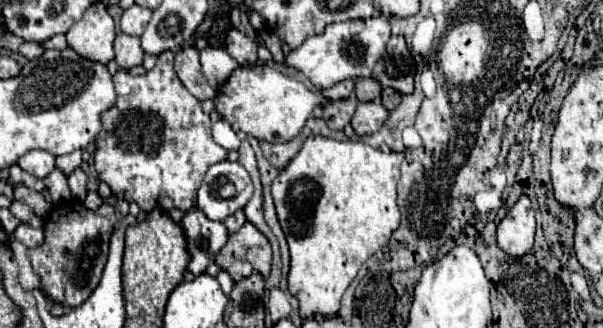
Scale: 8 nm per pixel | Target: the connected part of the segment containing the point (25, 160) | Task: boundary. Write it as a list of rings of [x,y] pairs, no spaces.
[[[29,151],[27,155],[23,155],[17,163],[23,171],[43,179],[51,173],[51,165],[53,165],[53,155],[47,151]]]

